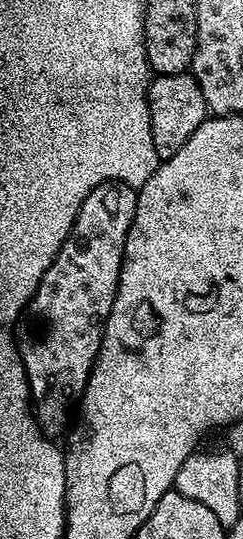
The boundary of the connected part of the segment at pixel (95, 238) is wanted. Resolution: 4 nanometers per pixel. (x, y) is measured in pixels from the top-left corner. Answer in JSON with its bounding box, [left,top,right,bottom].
[16,182,137,436]

